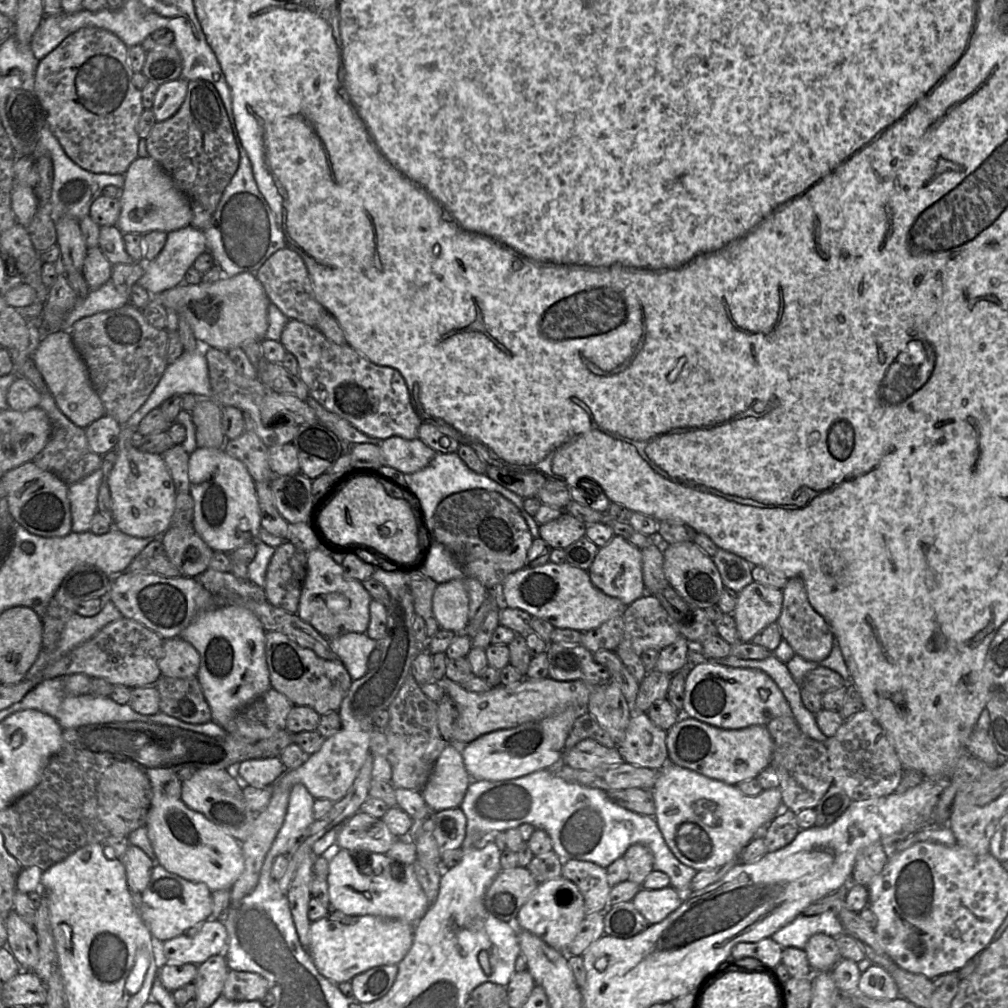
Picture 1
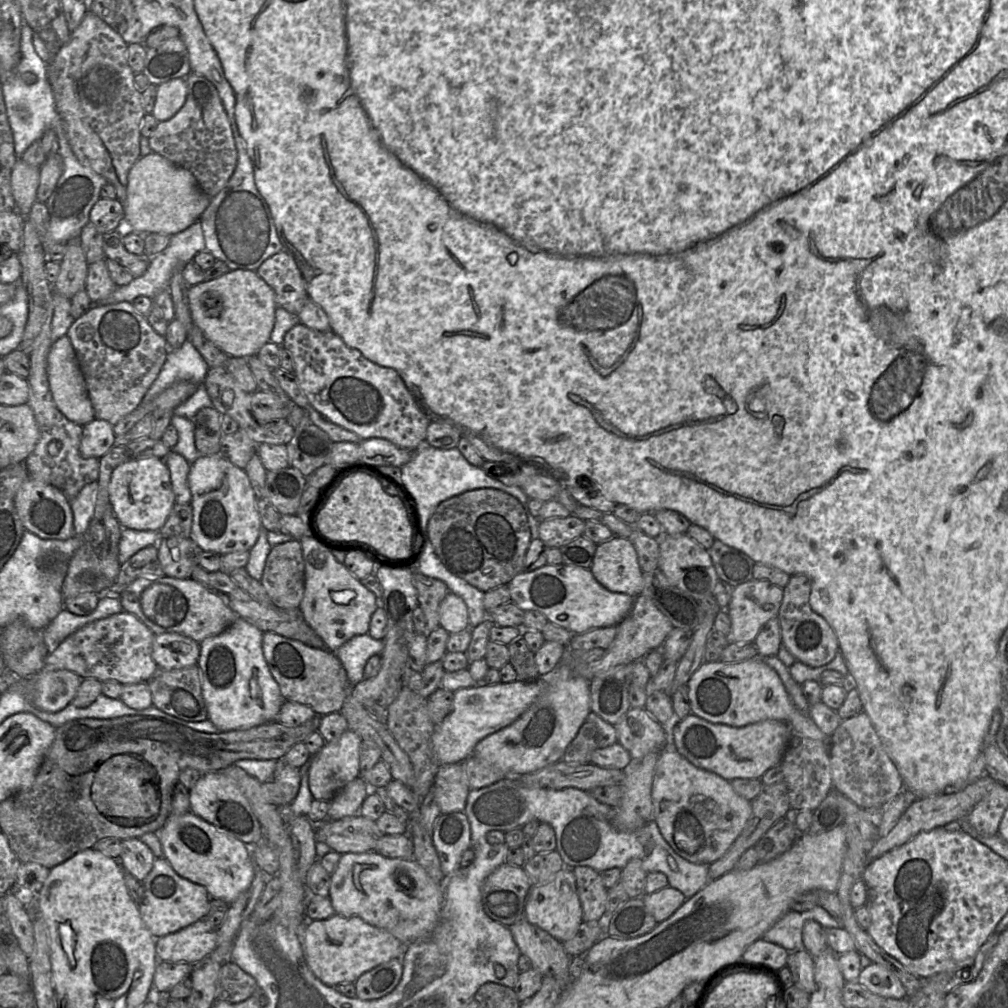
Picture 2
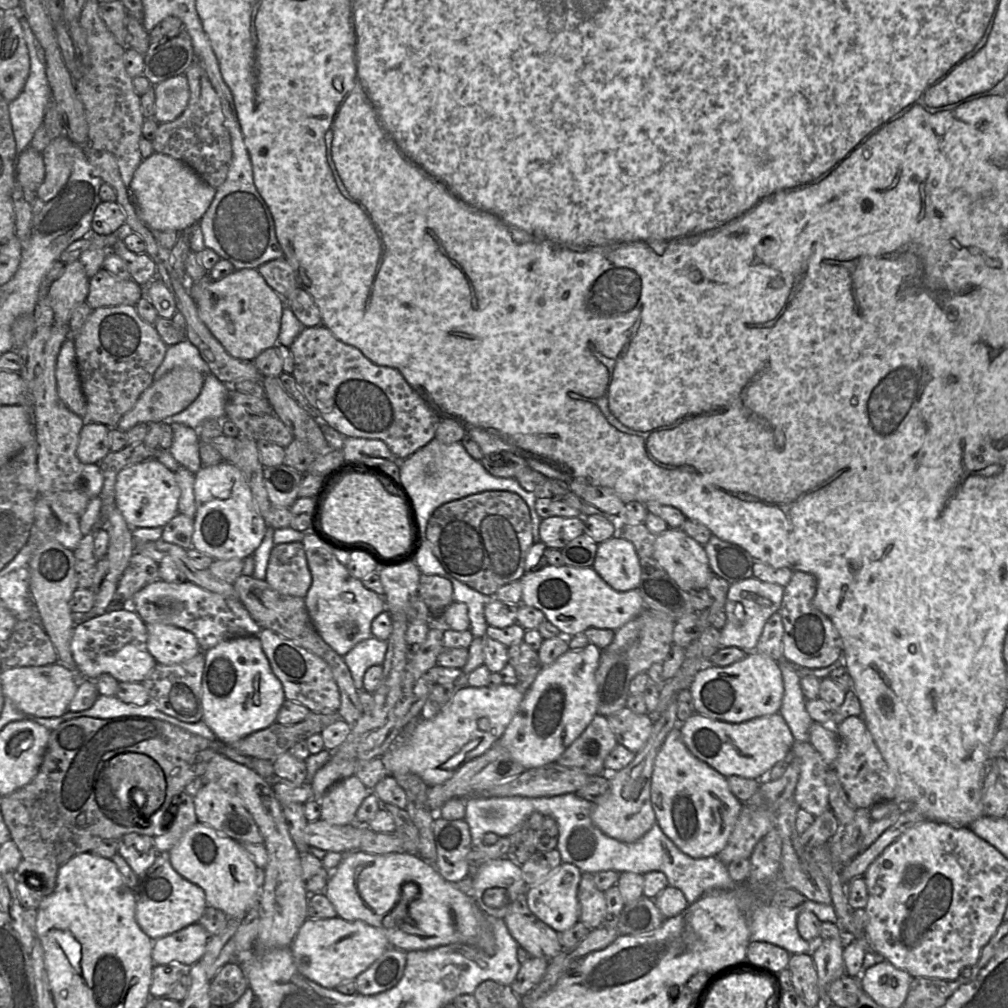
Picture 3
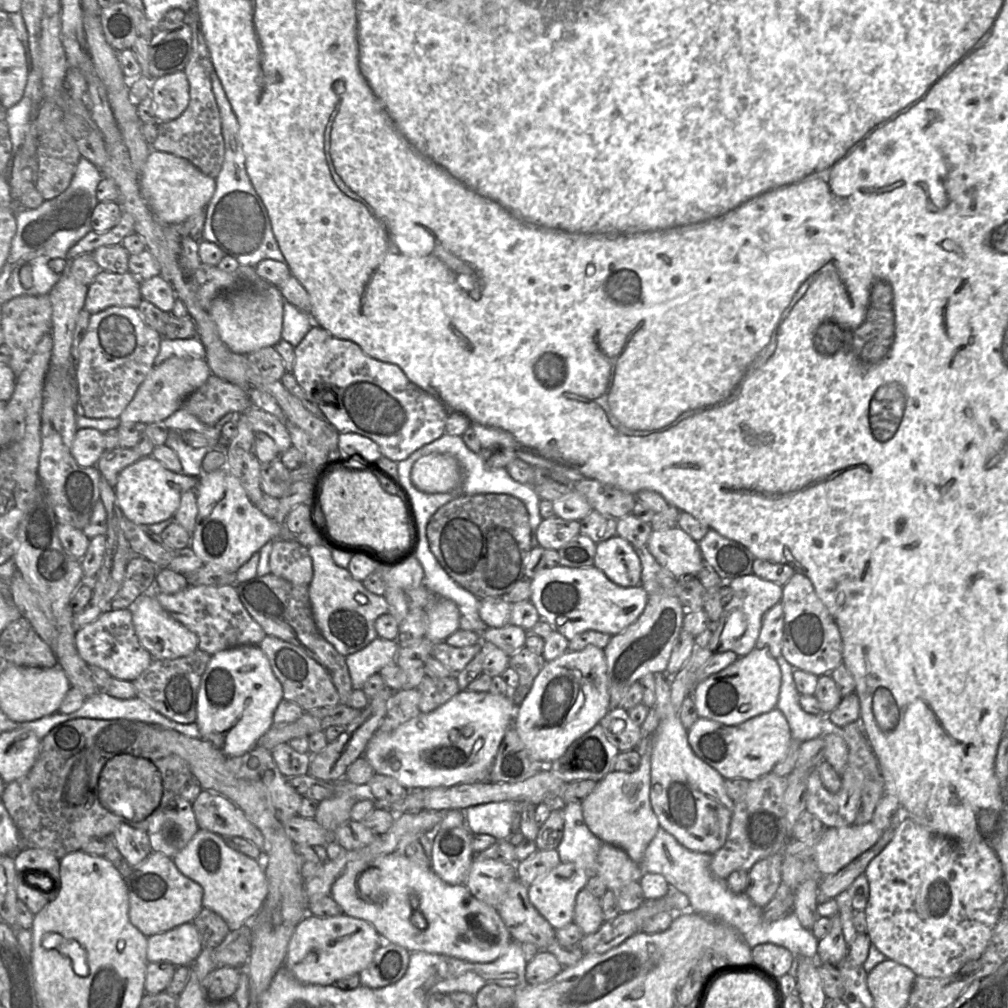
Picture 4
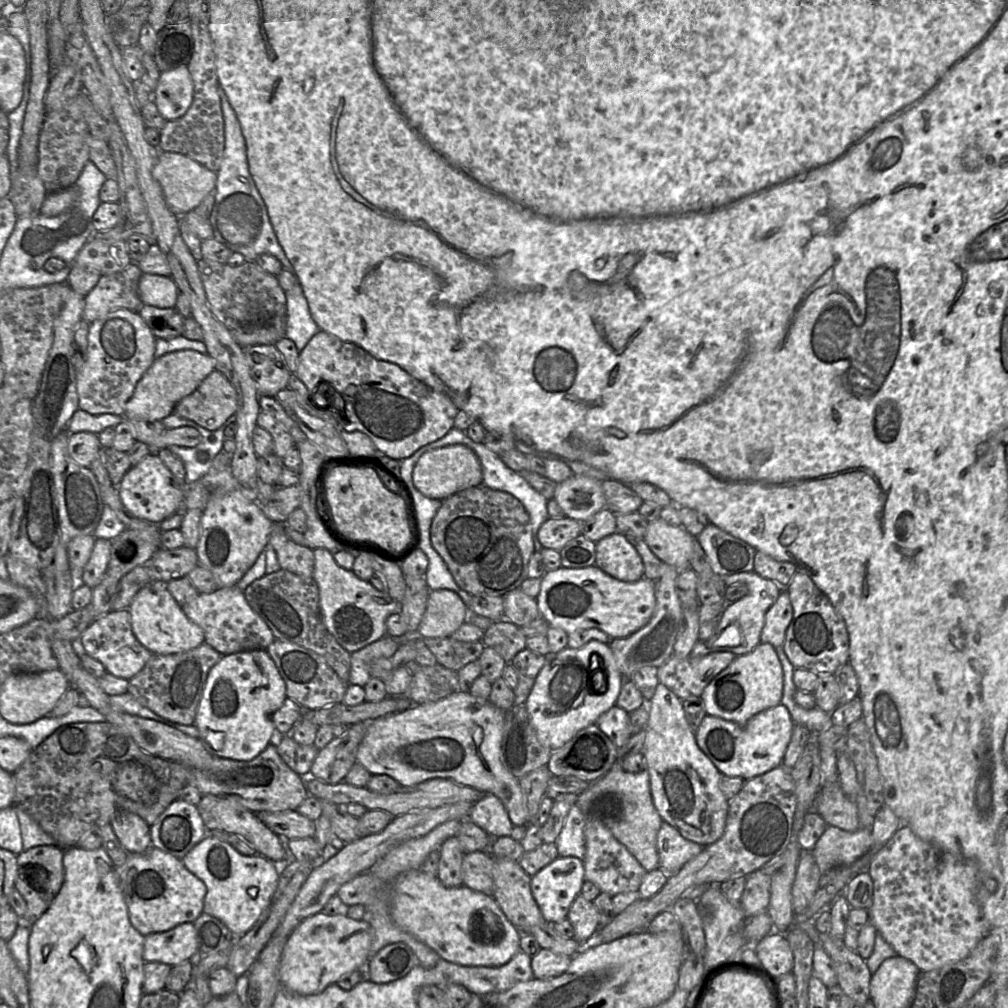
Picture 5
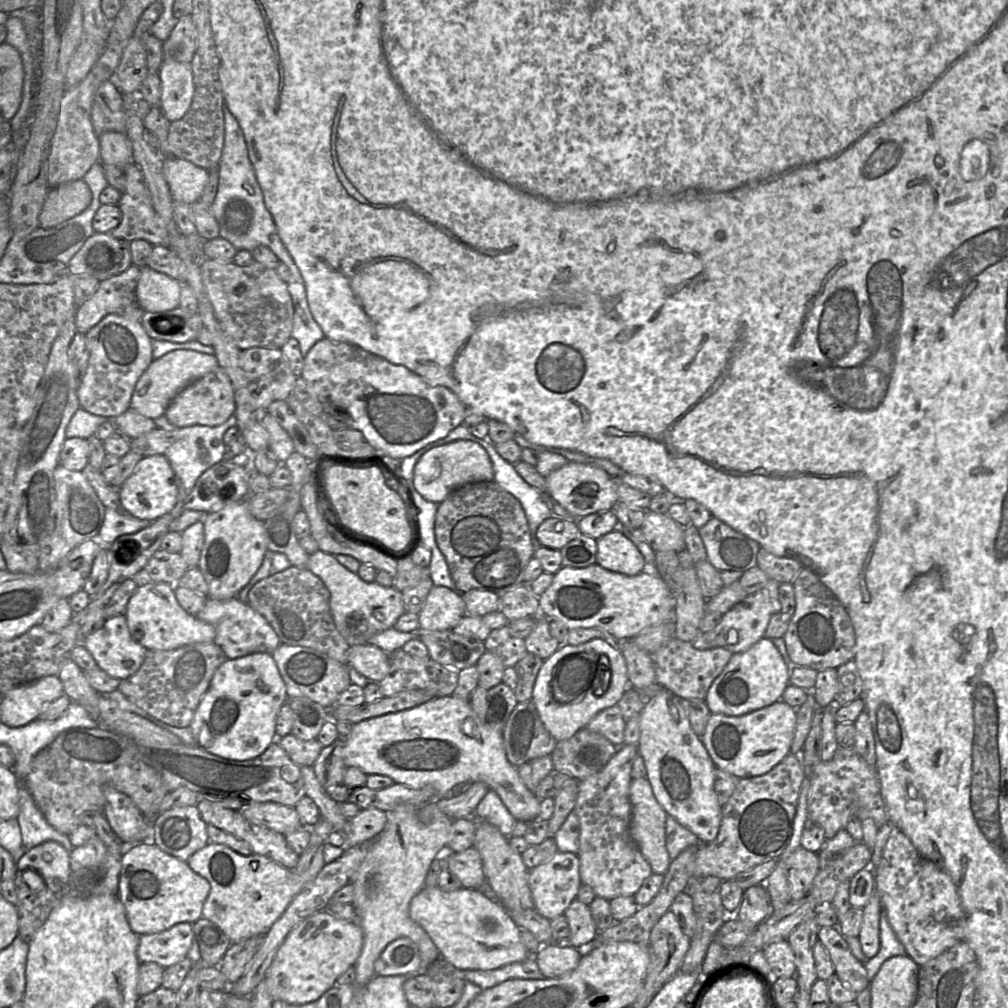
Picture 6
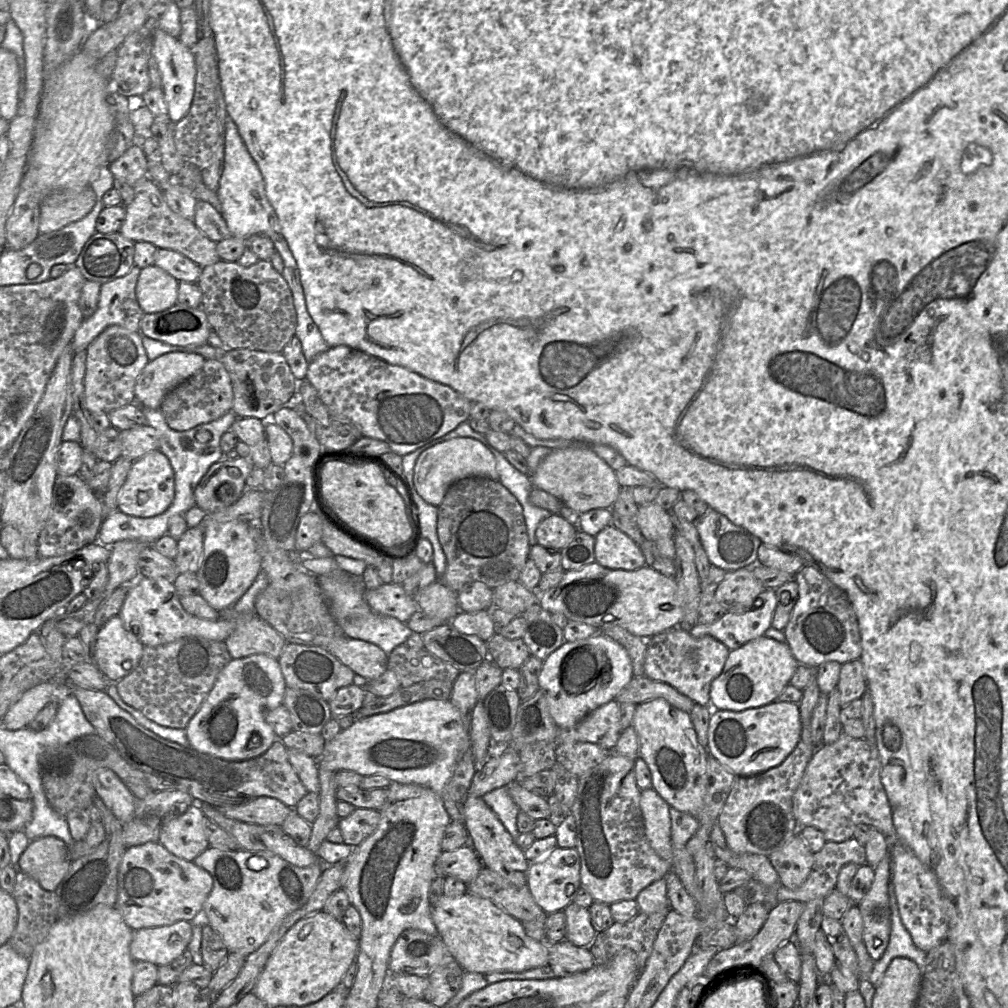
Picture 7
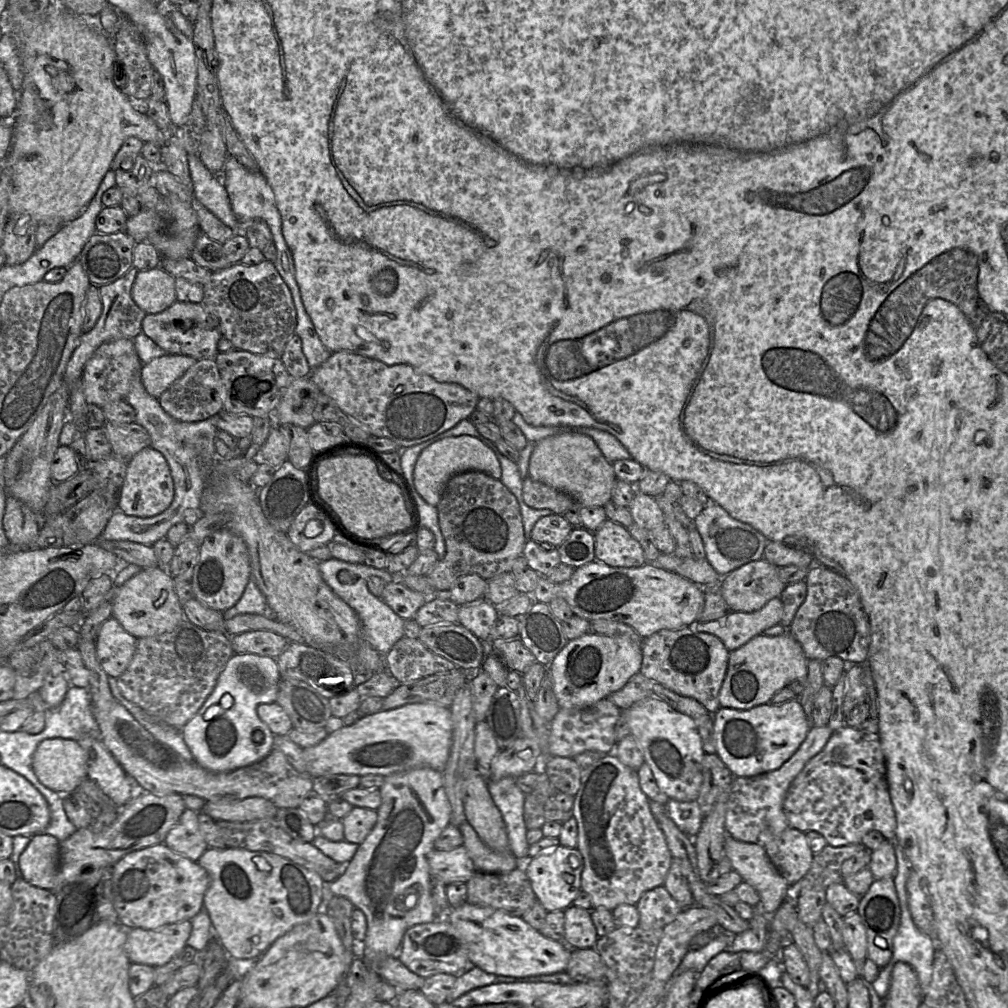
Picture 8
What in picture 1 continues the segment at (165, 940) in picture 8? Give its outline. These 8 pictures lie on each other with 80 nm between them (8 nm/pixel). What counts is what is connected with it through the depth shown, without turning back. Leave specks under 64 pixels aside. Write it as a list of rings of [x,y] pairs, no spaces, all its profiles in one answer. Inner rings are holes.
[[[206,920],[186,933],[162,943],[164,964],[200,965],[213,955],[222,954],[228,945],[228,933],[221,920]]]

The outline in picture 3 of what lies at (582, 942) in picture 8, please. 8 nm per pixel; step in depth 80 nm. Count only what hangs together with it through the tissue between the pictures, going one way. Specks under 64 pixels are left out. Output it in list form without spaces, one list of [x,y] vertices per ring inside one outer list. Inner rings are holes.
[[[583,873],[578,888],[579,921],[591,930],[606,923],[605,893],[597,889],[593,874]]]

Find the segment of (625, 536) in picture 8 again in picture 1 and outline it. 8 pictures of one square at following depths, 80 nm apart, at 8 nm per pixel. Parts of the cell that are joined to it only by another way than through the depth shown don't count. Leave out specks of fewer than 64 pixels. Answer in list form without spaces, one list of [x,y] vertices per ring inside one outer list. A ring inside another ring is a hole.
[[[614,535],[608,544],[598,549],[595,559],[587,572],[596,588],[608,596],[619,599],[626,606],[646,593],[641,550],[621,536]]]

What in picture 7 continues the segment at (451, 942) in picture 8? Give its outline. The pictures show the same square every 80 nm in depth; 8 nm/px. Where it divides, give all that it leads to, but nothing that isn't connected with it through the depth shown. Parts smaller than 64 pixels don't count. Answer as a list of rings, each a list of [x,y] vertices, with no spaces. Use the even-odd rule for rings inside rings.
[[[405,930],[396,940],[388,972],[398,975],[428,976],[436,967],[455,961],[442,938],[421,930]]]

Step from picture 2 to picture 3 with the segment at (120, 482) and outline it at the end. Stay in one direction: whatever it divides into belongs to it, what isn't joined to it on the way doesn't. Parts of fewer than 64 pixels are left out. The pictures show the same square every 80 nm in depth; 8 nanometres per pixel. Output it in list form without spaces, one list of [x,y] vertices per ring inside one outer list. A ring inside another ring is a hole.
[[[158,460],[132,464],[117,475],[115,505],[131,528],[164,527],[179,513],[179,496],[175,472]]]

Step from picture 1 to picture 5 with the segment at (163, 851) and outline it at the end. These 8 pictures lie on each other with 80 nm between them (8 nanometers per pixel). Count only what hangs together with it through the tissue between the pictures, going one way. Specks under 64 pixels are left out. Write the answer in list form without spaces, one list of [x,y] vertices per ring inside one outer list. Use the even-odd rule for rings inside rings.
[[[207,835],[185,855],[182,862],[206,885],[204,913],[218,918],[235,936],[241,937],[254,926],[269,906],[280,875],[295,860],[293,856],[286,861],[272,861],[258,854],[245,856],[230,844]]]

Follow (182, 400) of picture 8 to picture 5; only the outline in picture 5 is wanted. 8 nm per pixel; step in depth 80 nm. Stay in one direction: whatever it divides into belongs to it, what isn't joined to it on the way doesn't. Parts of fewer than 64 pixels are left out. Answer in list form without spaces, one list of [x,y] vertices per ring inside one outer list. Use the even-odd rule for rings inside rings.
[[[212,371],[190,395],[180,400],[173,413],[215,431],[237,411],[234,386],[219,371]]]

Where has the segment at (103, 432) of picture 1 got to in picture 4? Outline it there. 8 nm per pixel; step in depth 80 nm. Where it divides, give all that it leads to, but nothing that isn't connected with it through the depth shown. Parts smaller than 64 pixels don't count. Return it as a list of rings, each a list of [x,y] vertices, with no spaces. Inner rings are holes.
[[[94,428],[78,429],[72,443],[72,455],[83,467],[97,465],[105,448],[103,433]]]

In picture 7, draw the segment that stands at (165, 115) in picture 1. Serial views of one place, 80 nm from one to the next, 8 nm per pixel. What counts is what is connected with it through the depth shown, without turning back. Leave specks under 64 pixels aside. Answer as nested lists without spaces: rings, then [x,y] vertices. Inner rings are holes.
[[[161,29],[152,30],[152,56],[162,78],[162,90],[167,105],[167,115],[175,124],[184,118],[191,107],[196,78],[196,64],[192,49]]]

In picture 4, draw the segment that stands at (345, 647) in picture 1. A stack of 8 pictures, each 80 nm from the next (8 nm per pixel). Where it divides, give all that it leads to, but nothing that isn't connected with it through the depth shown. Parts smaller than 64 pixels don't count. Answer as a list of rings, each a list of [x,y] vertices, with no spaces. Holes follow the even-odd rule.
[[[377,637],[363,649],[346,656],[346,664],[349,669],[353,689],[362,689],[370,676],[379,673],[384,666],[396,663],[398,650],[399,645],[397,640]]]

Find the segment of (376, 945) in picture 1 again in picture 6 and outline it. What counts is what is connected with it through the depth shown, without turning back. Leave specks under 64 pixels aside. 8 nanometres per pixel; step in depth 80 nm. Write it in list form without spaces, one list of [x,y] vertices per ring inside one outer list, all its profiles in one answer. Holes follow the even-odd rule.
[[[322,910],[301,921],[288,934],[280,946],[271,966],[265,975],[265,982],[274,1001],[289,1004],[306,1004],[319,999],[335,985],[336,980],[350,966],[355,965],[364,943],[364,933],[356,921],[338,919]]]

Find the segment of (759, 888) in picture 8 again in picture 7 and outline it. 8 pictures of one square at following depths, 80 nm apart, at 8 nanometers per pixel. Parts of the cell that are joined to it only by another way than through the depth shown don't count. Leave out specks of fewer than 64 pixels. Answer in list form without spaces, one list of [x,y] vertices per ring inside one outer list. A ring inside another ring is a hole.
[[[719,824],[713,826],[710,842],[716,857],[730,868],[747,871],[752,876],[752,879],[759,881],[774,891],[781,886],[779,875],[769,857],[760,854],[734,852],[728,847]]]

